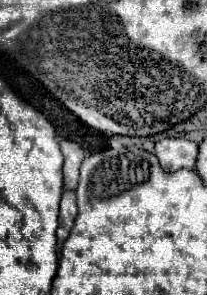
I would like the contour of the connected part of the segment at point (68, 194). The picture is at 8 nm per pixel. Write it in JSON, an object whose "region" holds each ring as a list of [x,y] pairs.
{"region":[[[65,191],[63,199],[61,199],[61,213],[59,213],[59,227],[57,227],[57,245],[59,245],[59,249],[61,249],[63,241],[69,237],[75,215],[77,215],[75,191]]]}

